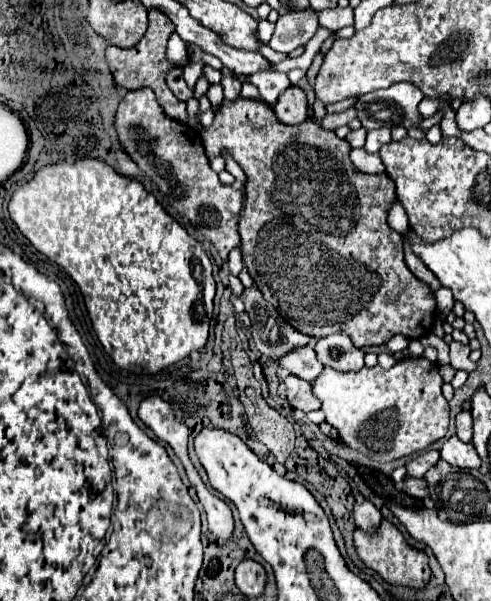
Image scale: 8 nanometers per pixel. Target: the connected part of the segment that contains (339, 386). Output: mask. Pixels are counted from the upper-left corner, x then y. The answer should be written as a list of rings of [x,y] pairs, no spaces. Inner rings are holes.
[[[421,356],[405,358],[391,370],[383,370],[379,364],[373,368],[361,368],[359,372],[337,372],[333,368],[323,368],[321,376],[313,382],[313,394],[321,400],[321,410],[325,412],[327,422],[339,430],[341,440],[349,448],[359,450],[377,462],[391,462],[419,452],[447,434],[449,404],[441,394],[441,386],[443,380],[439,376],[439,366]]]

